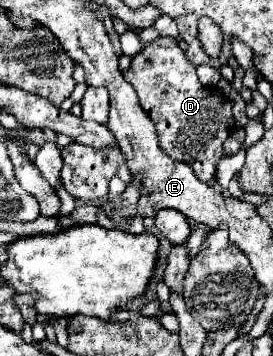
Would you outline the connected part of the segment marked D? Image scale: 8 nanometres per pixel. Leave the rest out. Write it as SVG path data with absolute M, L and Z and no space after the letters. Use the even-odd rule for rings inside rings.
M160 36L150 42L146 50L132 58L132 66L124 72L124 78L134 86L144 112L154 122L160 150L172 156L172 160L186 162L202 182L214 178L216 164L224 156L222 144L236 126L232 104L216 88L200 84L194 64L184 56L176 38Z

